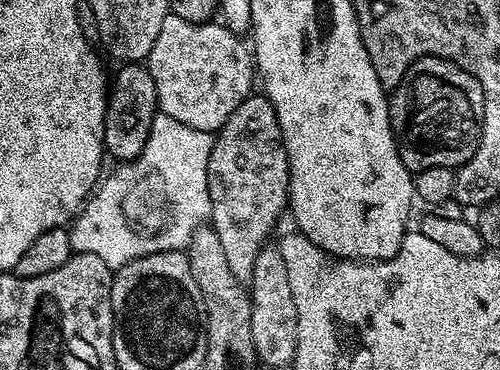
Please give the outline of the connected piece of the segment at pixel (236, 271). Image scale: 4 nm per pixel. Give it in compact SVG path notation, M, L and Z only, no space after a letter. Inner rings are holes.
M251 92L225 120L225 124L214 135L209 164L207 165L207 187L211 201L211 217L209 225L217 232L217 240L221 245L229 263L229 272L237 276L241 283L250 283L253 276L253 264L257 264L257 256L262 252L271 229L289 206L287 189L289 188L289 160L283 143L281 124L277 124L277 112L273 104L262 92Z

